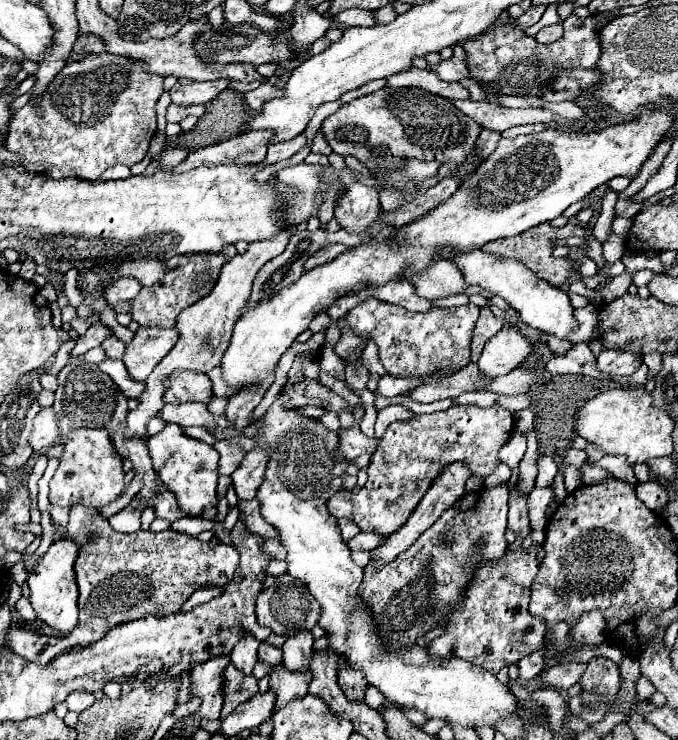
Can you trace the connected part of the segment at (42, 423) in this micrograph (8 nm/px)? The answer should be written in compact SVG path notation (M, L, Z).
M41 408L41 412L33 420L33 434L29 438L31 446L35 452L43 452L49 446L53 446L59 438L59 426L57 426L57 416L53 408Z

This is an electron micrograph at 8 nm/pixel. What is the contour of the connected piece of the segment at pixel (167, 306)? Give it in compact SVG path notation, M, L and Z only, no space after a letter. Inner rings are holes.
M235 246L225 248L225 252L217 252L213 256L173 256L165 260L167 274L163 280L151 288L141 288L139 296L131 300L131 316L139 326L159 326L173 328L177 314L185 310L189 304L195 304L201 296L207 296L217 282L221 266L229 262L237 254Z

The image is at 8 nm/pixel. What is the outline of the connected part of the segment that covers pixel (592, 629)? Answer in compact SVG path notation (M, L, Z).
M593 610L589 614L583 614L579 624L575 626L579 646L605 642L605 636L601 636L601 628L605 628L605 624L603 624L603 616L597 610Z

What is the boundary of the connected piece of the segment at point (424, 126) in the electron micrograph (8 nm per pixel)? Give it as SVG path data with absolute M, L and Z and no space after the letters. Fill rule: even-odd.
M381 88L351 104L343 104L335 114L323 120L321 132L333 152L341 156L353 154L369 168L379 168L381 164L389 168L393 160L403 158L441 160L441 164L445 164L441 176L437 176L437 180L441 180L449 176L453 166L463 164L465 158L471 156L481 126L455 108L451 100L437 94L419 88Z

